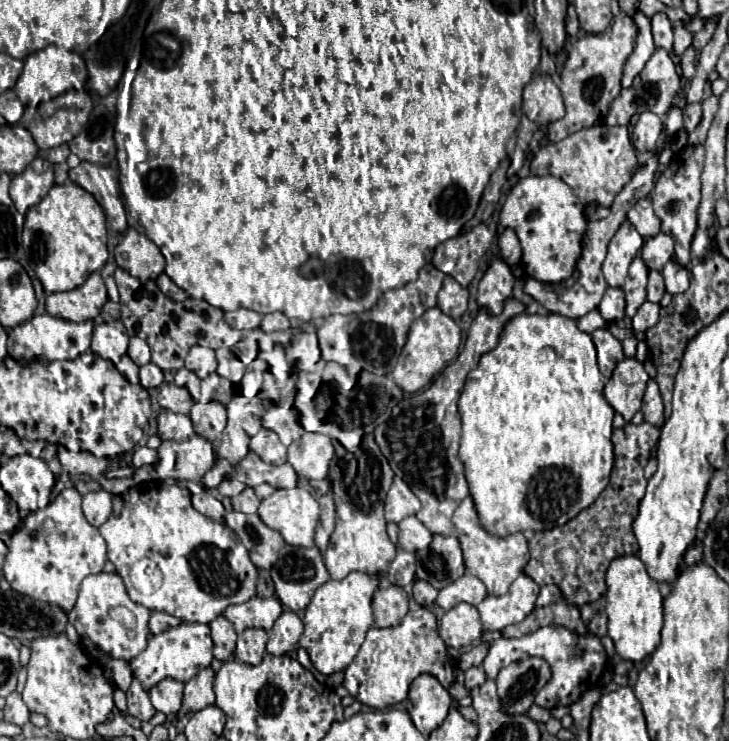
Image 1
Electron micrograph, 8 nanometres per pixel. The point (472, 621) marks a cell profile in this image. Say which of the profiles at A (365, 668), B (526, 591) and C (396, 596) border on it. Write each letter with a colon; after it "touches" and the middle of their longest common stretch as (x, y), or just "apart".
A: touches (440, 635)
B: touches (480, 618)
C: apart

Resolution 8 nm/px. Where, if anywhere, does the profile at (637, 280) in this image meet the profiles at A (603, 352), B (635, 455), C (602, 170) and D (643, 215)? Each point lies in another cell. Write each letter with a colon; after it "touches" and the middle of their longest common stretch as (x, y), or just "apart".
A: apart
B: apart
C: apart
D: apart

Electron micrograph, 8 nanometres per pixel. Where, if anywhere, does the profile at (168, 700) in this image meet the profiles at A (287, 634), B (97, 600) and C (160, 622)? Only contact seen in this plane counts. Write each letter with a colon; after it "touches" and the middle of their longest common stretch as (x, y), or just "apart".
A: apart
B: apart
C: apart

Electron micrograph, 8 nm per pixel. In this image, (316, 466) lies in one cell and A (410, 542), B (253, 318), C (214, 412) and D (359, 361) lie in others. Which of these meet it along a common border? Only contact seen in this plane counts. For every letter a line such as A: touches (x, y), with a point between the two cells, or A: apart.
A: apart
B: apart
C: apart
D: apart

